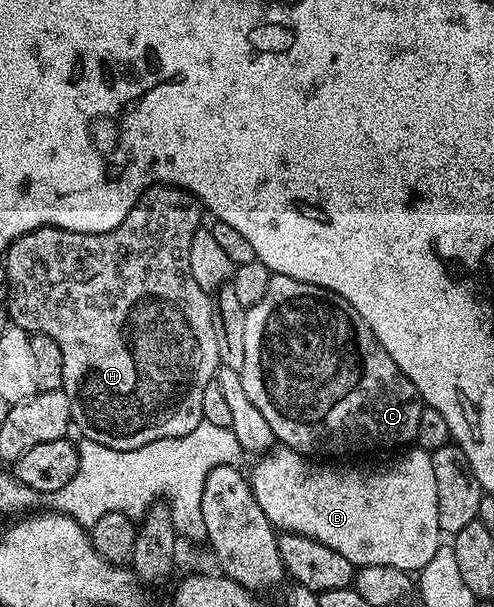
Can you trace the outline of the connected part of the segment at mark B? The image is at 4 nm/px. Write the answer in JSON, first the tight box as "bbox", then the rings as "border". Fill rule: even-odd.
{"bbox":[247,446,443,574],"border":[[[277,446],[258,459],[261,461],[254,466],[253,473],[248,473],[247,479],[253,487],[255,502],[259,502],[259,510],[263,510],[274,529],[311,538],[335,550],[335,554],[343,554],[343,558],[357,568],[391,566],[417,574],[431,562],[435,550],[443,543],[439,526],[439,489],[432,455],[416,446],[401,455],[405,454],[386,468],[332,468],[329,465],[332,463],[318,462],[292,448]]]}

